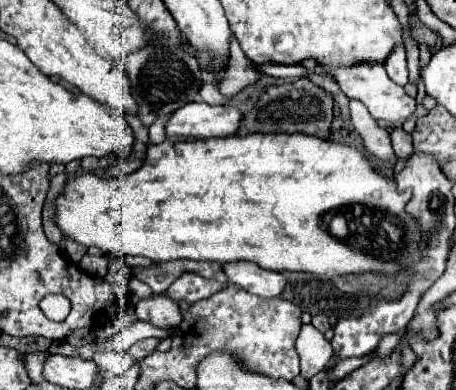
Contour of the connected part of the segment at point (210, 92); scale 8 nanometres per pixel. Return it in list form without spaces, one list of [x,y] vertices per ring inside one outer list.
[[[210,82],[202,84],[202,88],[200,88],[200,96],[202,96],[202,100],[204,100],[206,104],[226,104],[226,102],[228,102],[228,98],[222,96],[222,94],[218,92],[216,84],[210,84]]]

